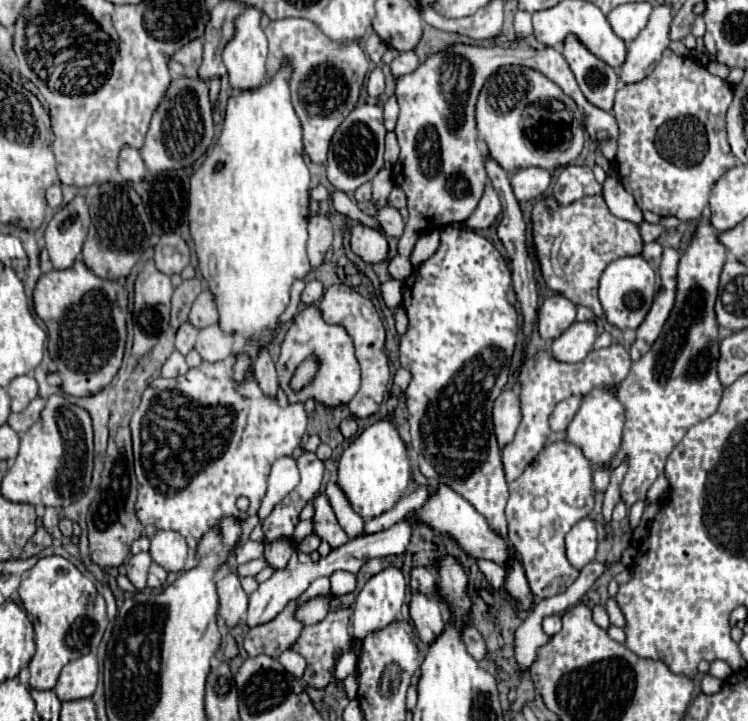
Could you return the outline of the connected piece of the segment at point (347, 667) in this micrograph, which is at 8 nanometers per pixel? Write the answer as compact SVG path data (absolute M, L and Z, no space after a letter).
M354 647L348 649L348 651L344 651L344 655L340 655L340 659L338 659L338 663L336 663L336 679L342 681L346 675L354 673L356 661L358 661L358 657L356 657L356 653L354 653Z

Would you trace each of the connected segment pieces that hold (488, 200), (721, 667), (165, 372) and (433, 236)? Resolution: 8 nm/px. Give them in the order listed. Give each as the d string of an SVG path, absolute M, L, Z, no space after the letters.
M492 183L486 185L486 191L484 191L484 197L480 199L476 211L470 215L468 221L464 223L454 223L454 227L462 227L462 225L468 225L472 229L486 229L490 227L498 215L502 211L502 205L500 205L500 197L496 193L496 189L492 187Z
M714 661L714 663L710 663L710 671L708 671L708 673L724 681L726 677L730 677L732 669L730 669L730 665L728 665L728 663L724 663L724 661Z
M174 351L174 353L168 357L168 361L164 363L164 367L162 367L162 377L174 379L176 375L184 375L186 371L188 371L188 365L186 365L184 357L182 357L178 351Z
M428 231L426 235L420 235L420 239L410 255L410 263L414 267L418 267L422 261L426 261L438 249L438 243L440 243L440 231Z

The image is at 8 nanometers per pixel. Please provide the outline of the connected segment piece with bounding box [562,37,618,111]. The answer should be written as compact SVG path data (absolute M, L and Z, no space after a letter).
M568 37L562 45L562 55L568 61L576 81L584 93L584 97L604 109L610 111L614 103L614 95L618 89L618 75L612 67L608 67L602 59L596 59L576 37Z

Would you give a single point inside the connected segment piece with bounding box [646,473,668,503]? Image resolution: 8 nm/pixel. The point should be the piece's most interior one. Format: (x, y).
(660, 485)

